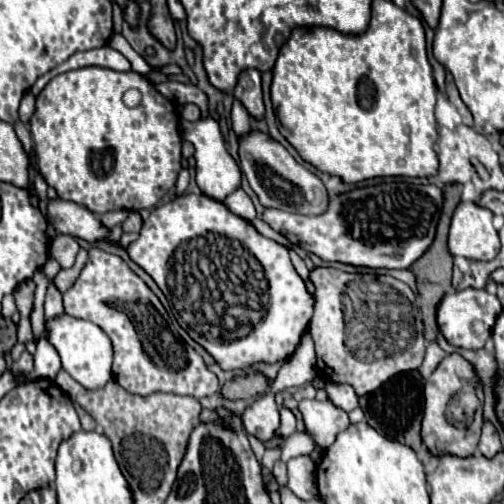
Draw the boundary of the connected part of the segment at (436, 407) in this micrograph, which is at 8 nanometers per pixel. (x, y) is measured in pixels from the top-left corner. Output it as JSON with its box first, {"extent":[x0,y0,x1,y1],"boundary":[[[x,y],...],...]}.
{"extent":[422,354,483,458],"boundary":[[[450,354],[446,356],[438,368],[432,372],[432,376],[424,382],[424,416],[422,416],[422,440],[424,444],[428,446],[428,450],[434,454],[434,456],[440,456],[440,454],[452,454],[452,456],[458,456],[458,458],[468,458],[476,452],[476,446],[478,446],[478,440],[480,440],[481,429],[483,426],[480,418],[474,418],[472,426],[460,430],[456,428],[454,424],[450,424],[446,420],[446,406],[448,406],[448,400],[464,386],[472,386],[472,384],[478,384],[478,378],[474,374],[474,368],[468,360],[464,360],[460,354]]]}

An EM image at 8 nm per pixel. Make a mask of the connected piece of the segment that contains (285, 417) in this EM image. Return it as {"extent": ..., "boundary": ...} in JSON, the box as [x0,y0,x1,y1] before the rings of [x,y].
{"extent":[276,408,296,438],"boundary":[[[282,408],[282,410],[280,410],[280,426],[278,426],[278,430],[276,430],[276,436],[286,438],[286,436],[290,436],[290,434],[294,434],[294,432],[296,432],[296,418],[294,418],[294,414],[292,414],[290,410]]]}

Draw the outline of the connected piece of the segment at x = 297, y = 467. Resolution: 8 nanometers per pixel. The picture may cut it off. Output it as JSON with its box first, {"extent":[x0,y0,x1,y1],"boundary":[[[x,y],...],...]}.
{"extent":[286,456,318,500],"boundary":[[[298,456],[288,460],[288,484],[286,484],[300,500],[318,498],[316,488],[316,468],[310,456]]]}

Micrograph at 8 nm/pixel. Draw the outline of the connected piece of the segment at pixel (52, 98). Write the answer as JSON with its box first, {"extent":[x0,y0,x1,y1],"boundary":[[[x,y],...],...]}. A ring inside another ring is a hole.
{"extent":[30,66,182,214],"boundary":[[[88,66],[58,74],[38,96],[30,126],[38,156],[38,170],[46,178],[48,186],[52,186],[62,200],[82,204],[94,214],[104,214],[120,208],[154,208],[160,198],[176,184],[178,172],[182,170],[182,136],[178,130],[176,104],[164,98],[142,74],[136,72],[116,72],[108,68]],[[128,88],[138,88],[142,92],[140,106],[128,108],[122,104],[122,94]]]}

